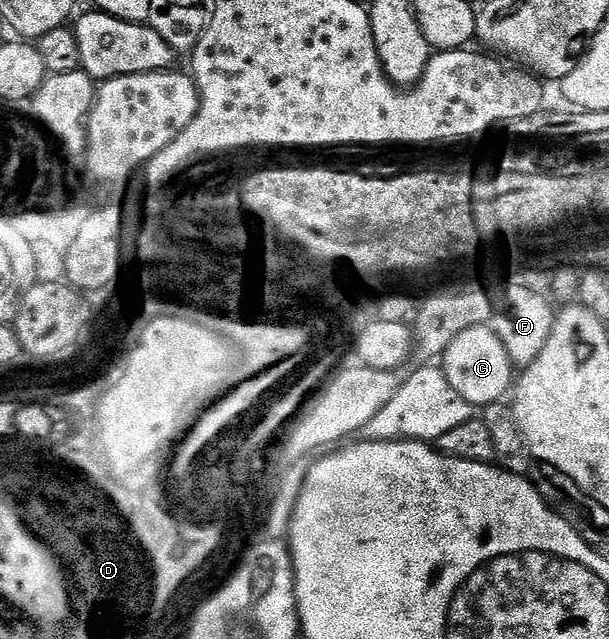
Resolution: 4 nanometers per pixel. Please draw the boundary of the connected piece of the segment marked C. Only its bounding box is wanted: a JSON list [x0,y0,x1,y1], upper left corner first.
[442,325,514,407]

